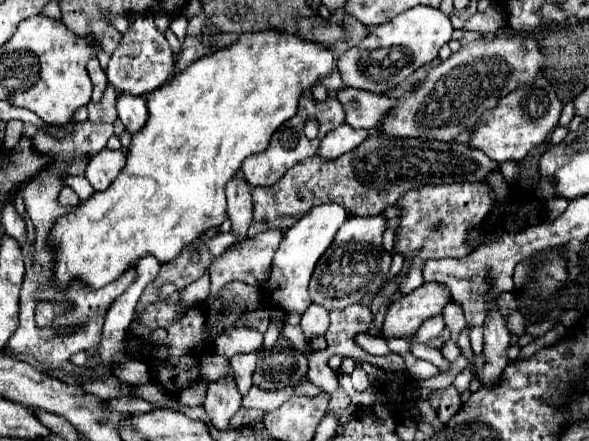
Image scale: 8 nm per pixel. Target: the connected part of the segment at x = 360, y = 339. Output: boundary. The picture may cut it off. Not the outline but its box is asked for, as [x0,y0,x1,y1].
[355,334,391,356]

